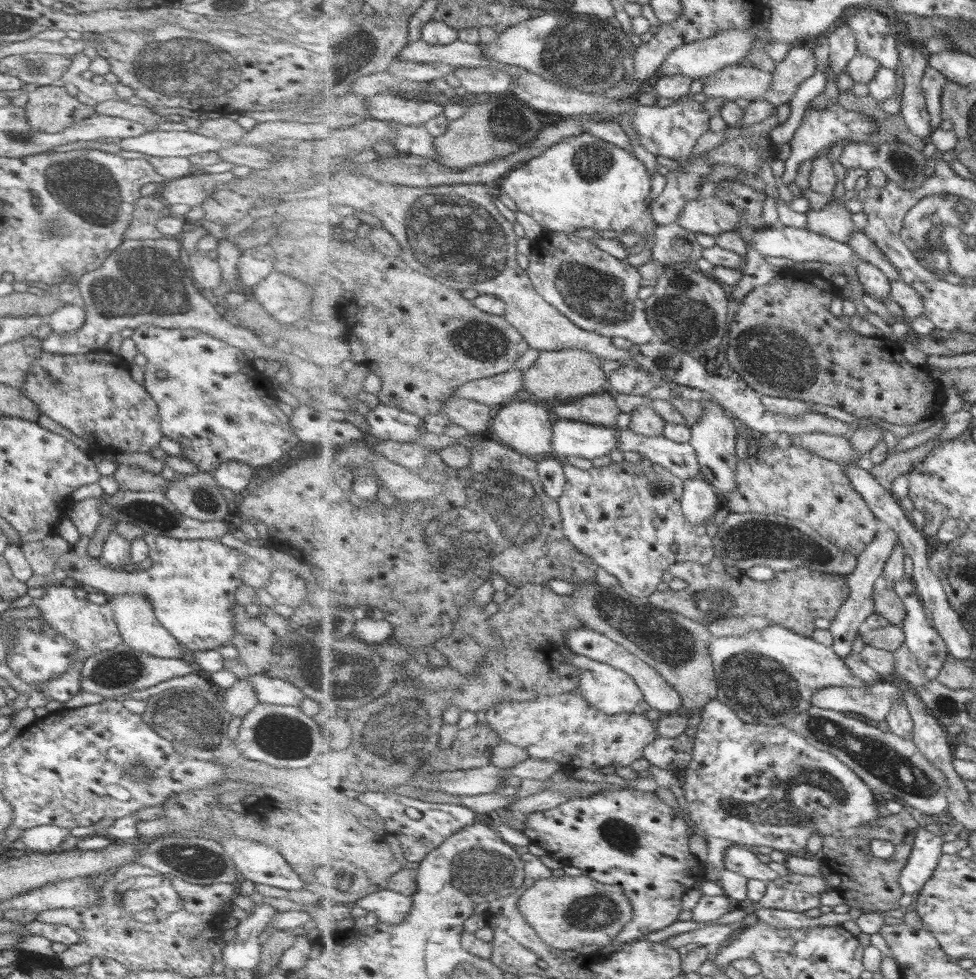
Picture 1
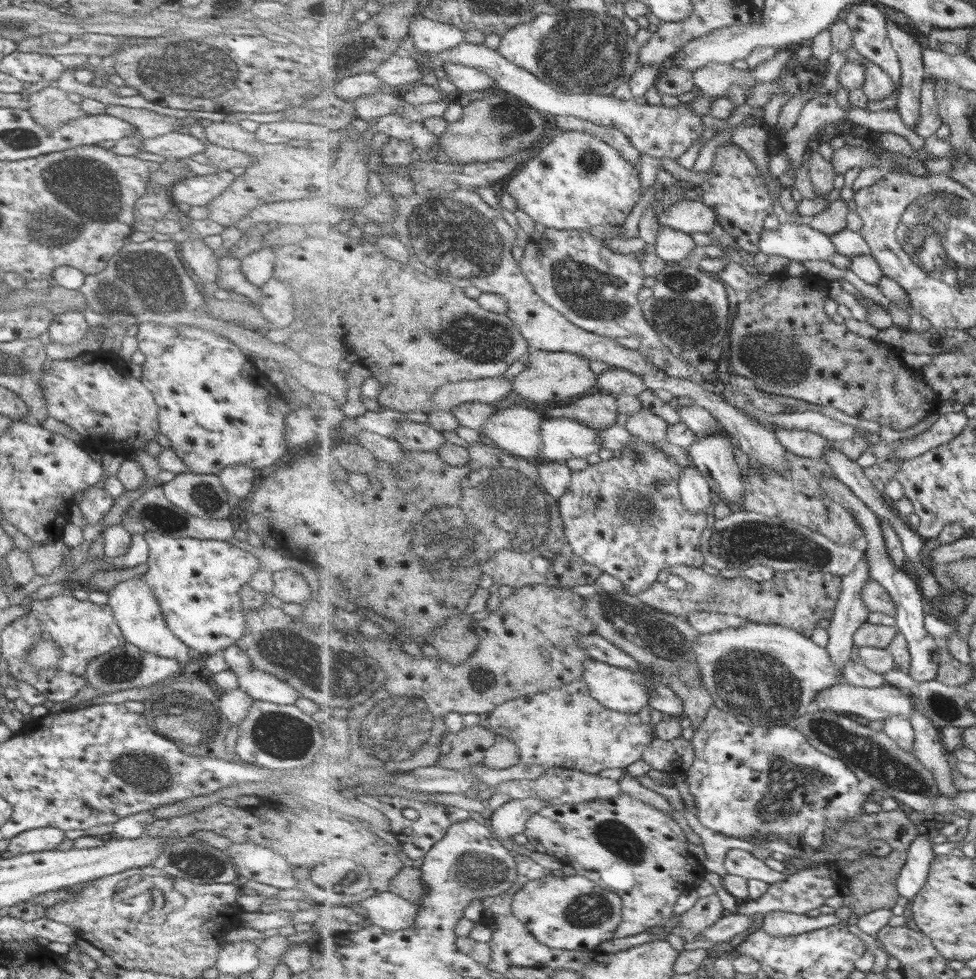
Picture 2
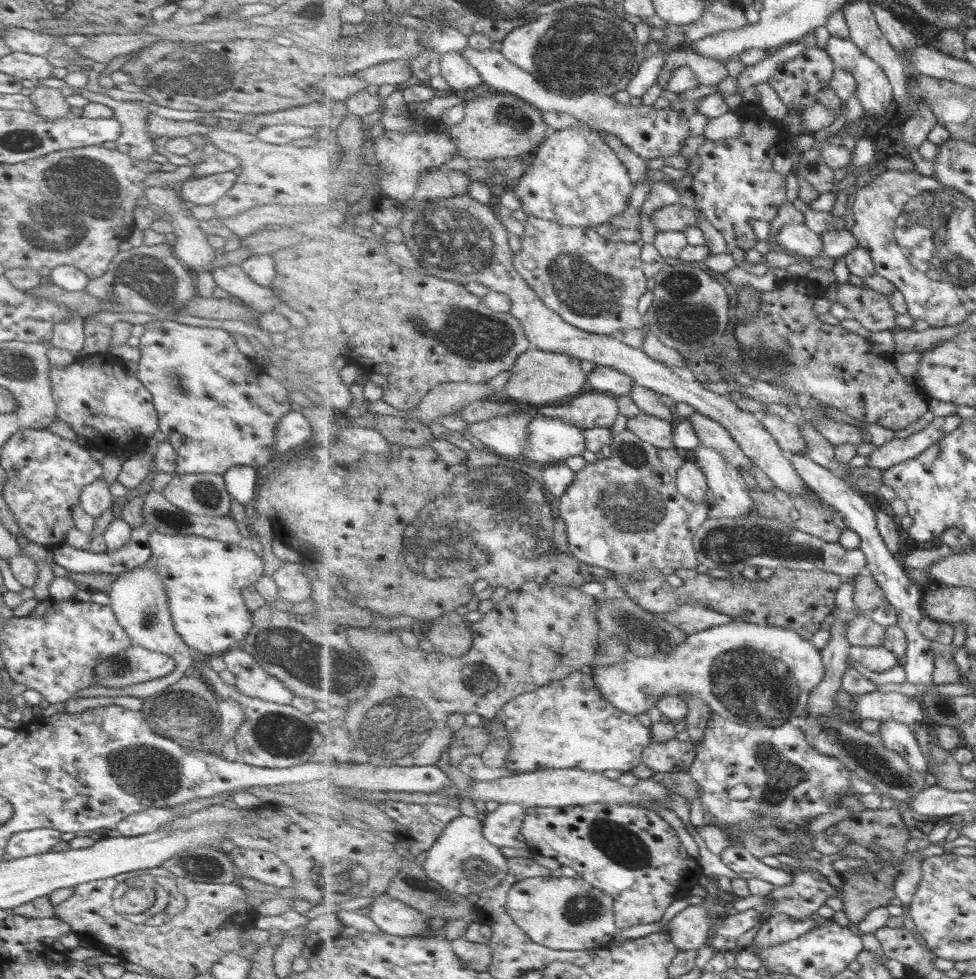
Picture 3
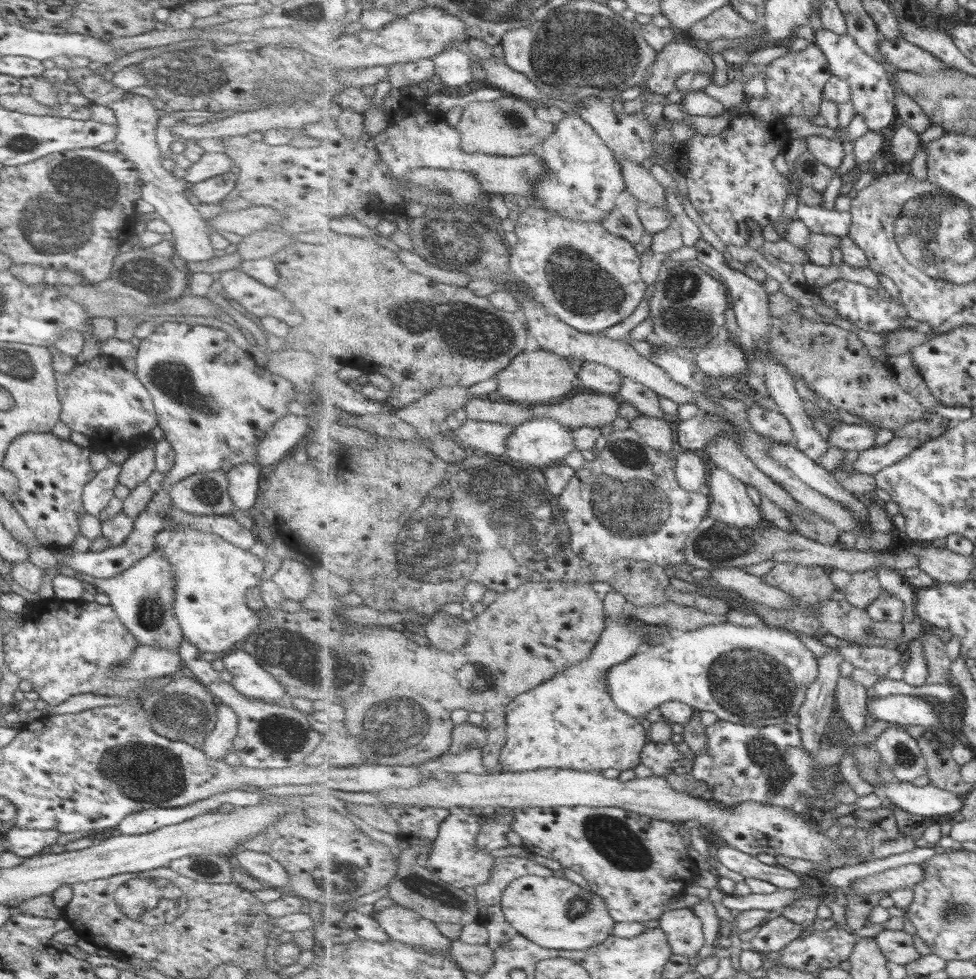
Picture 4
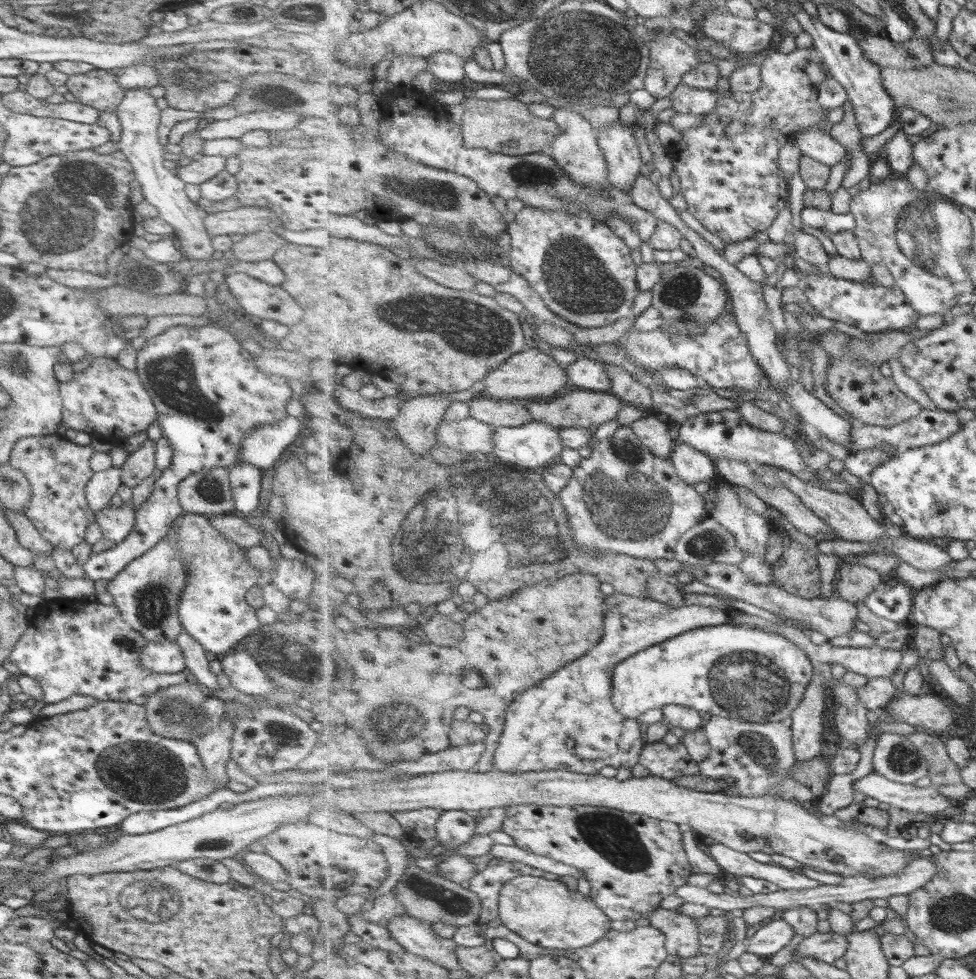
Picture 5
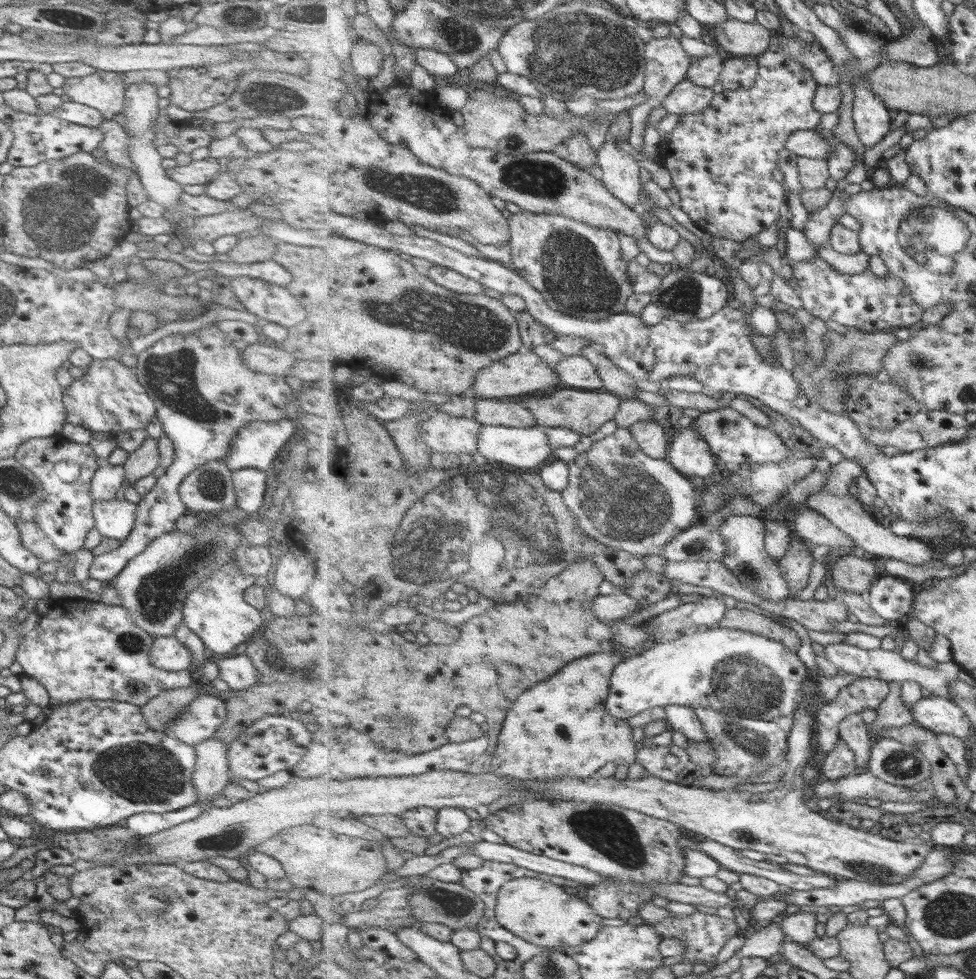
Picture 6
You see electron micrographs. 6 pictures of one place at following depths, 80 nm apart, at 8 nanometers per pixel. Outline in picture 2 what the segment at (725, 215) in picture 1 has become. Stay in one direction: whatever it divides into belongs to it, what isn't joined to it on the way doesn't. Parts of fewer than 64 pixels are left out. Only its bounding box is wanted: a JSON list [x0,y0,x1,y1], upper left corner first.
[658,199,721,234]

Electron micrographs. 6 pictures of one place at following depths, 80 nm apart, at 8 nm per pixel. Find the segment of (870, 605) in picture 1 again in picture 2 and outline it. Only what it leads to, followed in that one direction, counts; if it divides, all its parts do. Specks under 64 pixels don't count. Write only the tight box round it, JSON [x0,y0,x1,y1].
[826,555,871,672]

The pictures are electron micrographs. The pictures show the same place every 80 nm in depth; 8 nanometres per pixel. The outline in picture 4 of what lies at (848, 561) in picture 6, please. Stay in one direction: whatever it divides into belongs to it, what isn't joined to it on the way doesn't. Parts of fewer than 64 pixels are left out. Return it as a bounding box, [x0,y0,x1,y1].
[840,570,884,610]

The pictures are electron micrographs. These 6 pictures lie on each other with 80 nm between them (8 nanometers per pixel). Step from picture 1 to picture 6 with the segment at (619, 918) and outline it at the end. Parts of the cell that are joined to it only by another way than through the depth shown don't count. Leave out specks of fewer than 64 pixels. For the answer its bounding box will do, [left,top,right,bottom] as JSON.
[496,878,603,949]

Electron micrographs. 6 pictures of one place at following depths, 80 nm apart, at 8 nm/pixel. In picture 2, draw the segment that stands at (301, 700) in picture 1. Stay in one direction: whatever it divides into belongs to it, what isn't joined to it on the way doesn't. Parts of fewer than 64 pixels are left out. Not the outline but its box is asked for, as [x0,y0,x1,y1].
[222,645,301,705]

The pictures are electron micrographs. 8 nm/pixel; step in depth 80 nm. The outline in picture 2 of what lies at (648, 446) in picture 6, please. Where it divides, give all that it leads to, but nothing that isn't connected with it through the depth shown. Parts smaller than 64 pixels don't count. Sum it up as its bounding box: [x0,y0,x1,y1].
[626,409,669,444]

